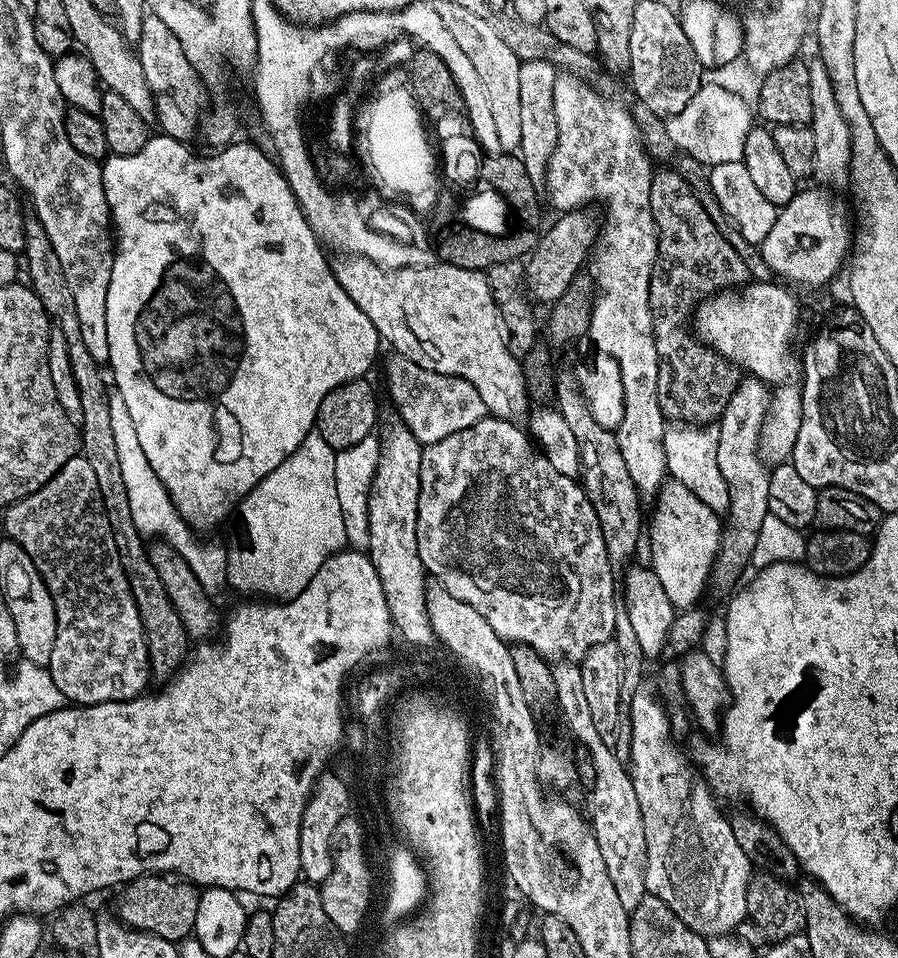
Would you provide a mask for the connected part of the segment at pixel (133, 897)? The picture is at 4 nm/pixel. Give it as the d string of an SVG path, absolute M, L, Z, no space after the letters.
M149 874L128 881L119 889L118 895L120 901L117 902L114 912L128 927L173 942L183 942L193 935L200 901L197 885L168 874Z

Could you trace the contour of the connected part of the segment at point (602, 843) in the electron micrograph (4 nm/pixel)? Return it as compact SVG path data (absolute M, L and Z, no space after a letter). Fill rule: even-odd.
M560 662L552 668L552 677L556 683L555 703L560 703L560 710L568 719L568 728L580 739L579 747L587 750L594 762L594 782L592 792L592 816L590 825L596 835L598 850L602 850L602 862L606 862L606 871L610 873L610 882L618 890L622 906L629 910L636 908L646 894L644 871L646 870L646 830L642 822L642 810L638 806L638 794L634 794L634 782L627 763L620 761L620 756L613 745L607 744L594 726L590 714L590 705L586 703L586 690L582 690L582 674L572 662Z

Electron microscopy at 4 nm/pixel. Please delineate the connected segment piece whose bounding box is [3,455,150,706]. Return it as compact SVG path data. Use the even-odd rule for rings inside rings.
M83 455L70 458L70 462L66 462L66 466L62 466L62 470L58 470L58 474L46 482L46 486L24 500L7 505L3 512L3 535L20 544L30 556L54 602L56 637L46 667L54 678L54 686L62 690L65 701L83 706L132 700L141 695L150 681L148 643L134 594L130 594L130 586L118 558L118 546L114 546L114 534L110 534L110 518L106 518L102 494L98 490L90 462L86 462Z

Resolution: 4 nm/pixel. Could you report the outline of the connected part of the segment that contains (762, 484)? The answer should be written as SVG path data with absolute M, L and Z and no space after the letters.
M755 378L741 379L718 421L715 466L720 472L723 487L728 487L728 520L726 516L720 549L712 567L711 591L731 593L741 583L740 575L750 568L759 530L762 529L763 519L769 514L770 468L760 457L762 422L768 413L769 399L770 388L764 381Z

